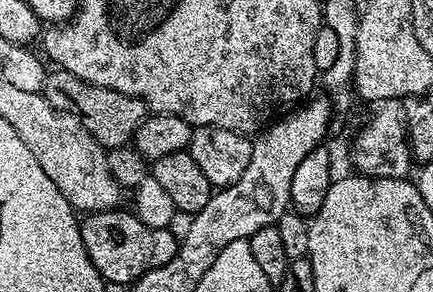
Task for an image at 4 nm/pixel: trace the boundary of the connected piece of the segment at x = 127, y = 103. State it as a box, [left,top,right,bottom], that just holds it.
[51,68,150,151]

